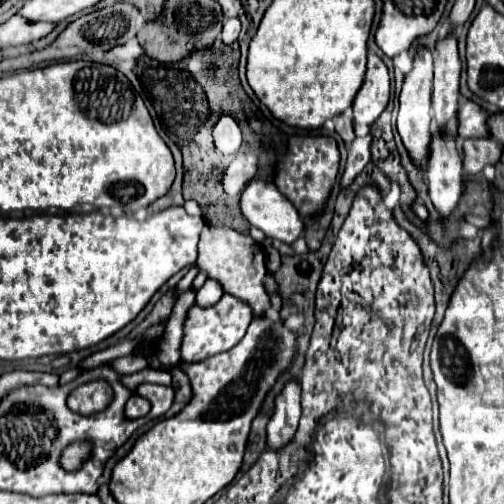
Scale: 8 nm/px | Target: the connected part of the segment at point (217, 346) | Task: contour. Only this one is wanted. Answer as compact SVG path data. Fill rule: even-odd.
M226 293L222 299L212 307L198 307L196 303L188 309L184 319L184 337L182 337L182 361L204 361L212 355L218 355L226 349L232 349L244 337L254 313L248 303L236 299L234 295Z

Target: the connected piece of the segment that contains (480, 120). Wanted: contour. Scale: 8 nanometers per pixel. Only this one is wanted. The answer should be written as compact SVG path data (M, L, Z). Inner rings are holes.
M462 101L460 113L458 113L458 137L460 139L480 139L480 137L490 137L488 131L488 121L490 113L484 111L480 105L474 101Z

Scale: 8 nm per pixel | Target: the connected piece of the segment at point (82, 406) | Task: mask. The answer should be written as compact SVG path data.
M96 379L76 387L68 395L68 407L78 415L94 415L104 411L104 407L108 407L112 399L114 399L114 391L110 383L104 379Z

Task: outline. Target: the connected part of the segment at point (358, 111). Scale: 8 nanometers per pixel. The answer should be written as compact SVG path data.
M374 53L368 55L368 71L362 89L354 99L354 121L360 125L372 125L386 109L390 99L390 77L382 59Z

